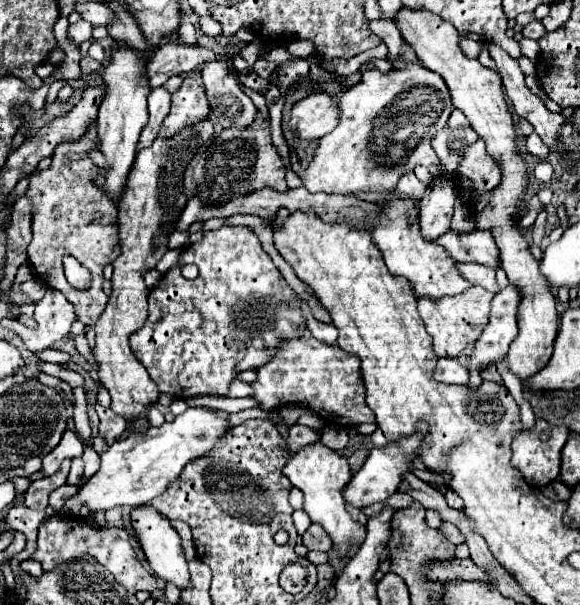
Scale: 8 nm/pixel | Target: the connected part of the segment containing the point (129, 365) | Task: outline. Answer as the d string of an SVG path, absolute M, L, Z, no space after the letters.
M201 121L197 127L185 127L181 135L173 139L161 139L157 137L155 143L139 151L135 157L135 163L129 171L125 189L119 199L119 239L121 239L121 257L113 261L113 293L109 297L109 303L95 323L97 333L97 345L95 345L95 357L99 361L99 381L109 389L111 393L111 409L119 417L123 417L127 423L133 425L135 433L145 433L151 425L147 419L149 407L155 405L159 399L157 385L149 379L147 369L135 359L135 355L129 349L129 335L135 333L145 325L147 319L147 285L143 281L143 275L157 265L157 261L167 251L167 239L171 231L175 231L175 221L181 215L187 197L183 195L183 173L189 161L195 157L199 147L213 137L213 123Z

